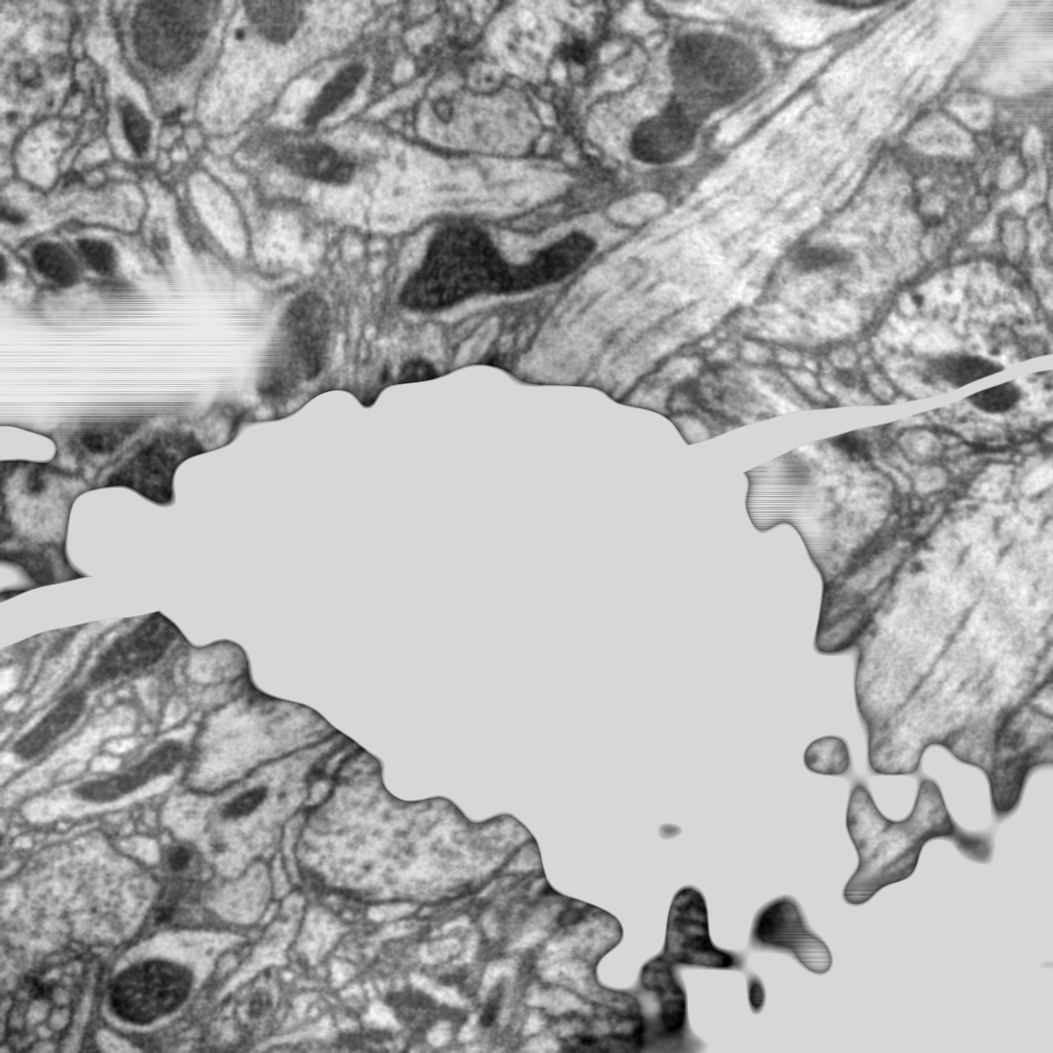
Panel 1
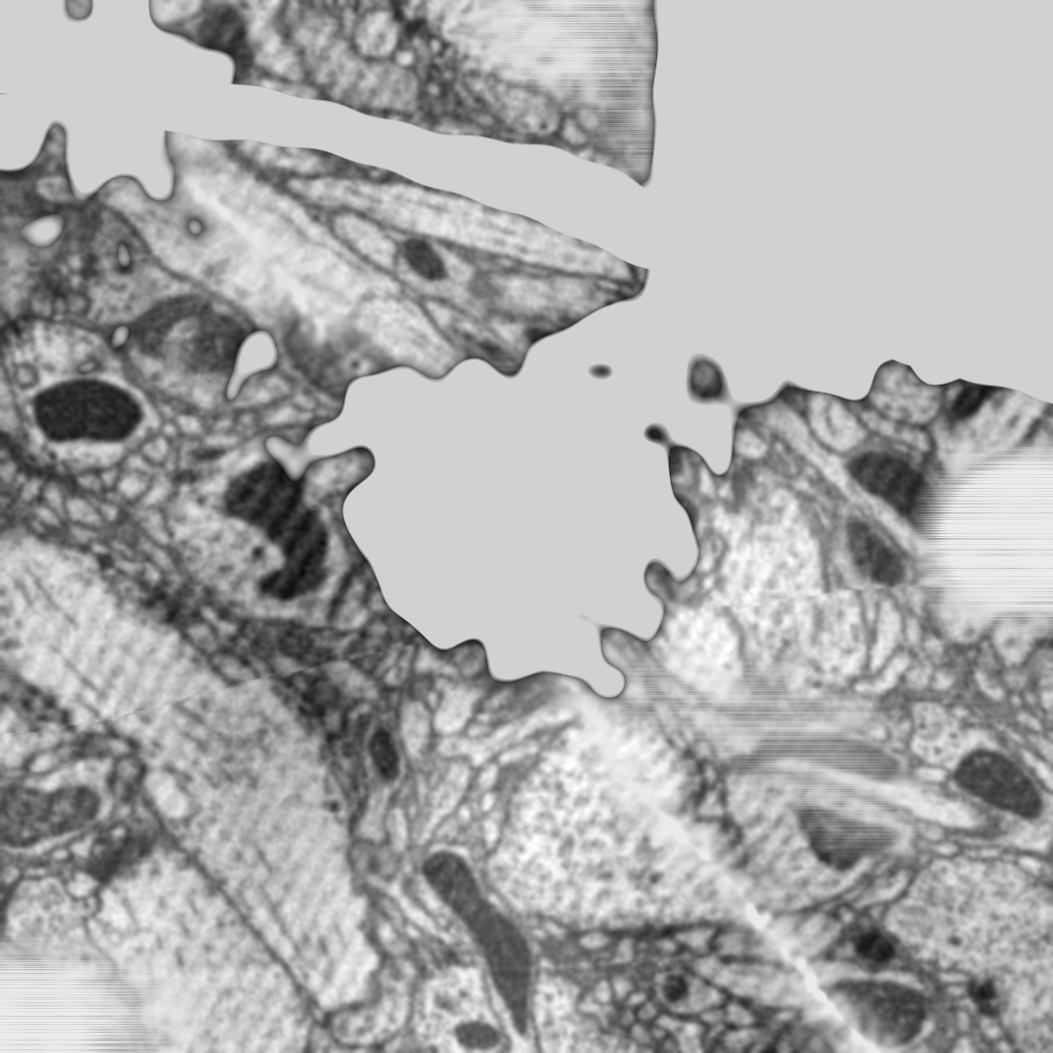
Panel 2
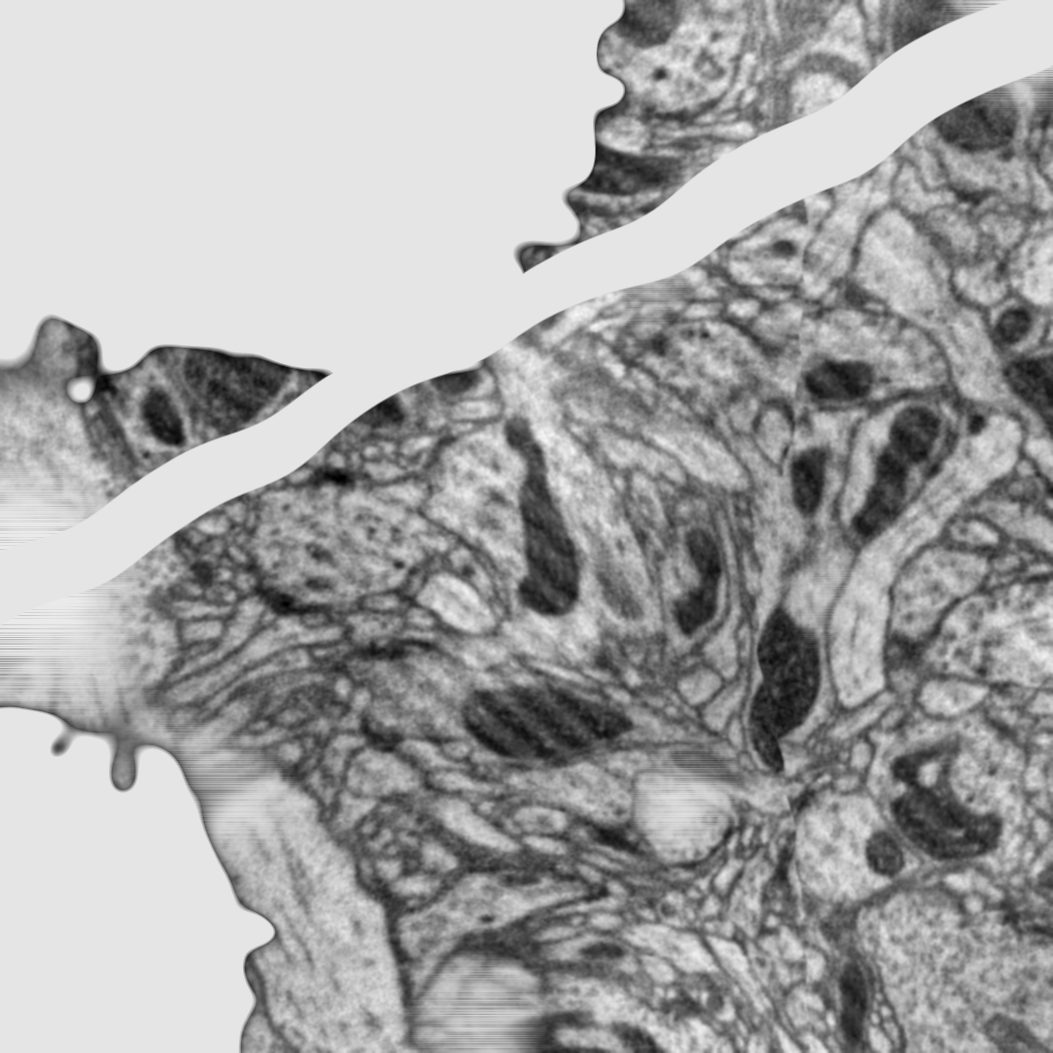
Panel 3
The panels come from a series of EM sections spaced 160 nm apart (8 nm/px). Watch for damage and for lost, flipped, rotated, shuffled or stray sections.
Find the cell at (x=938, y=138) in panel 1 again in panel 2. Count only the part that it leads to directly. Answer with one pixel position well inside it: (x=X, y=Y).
(x=14, y=251)

